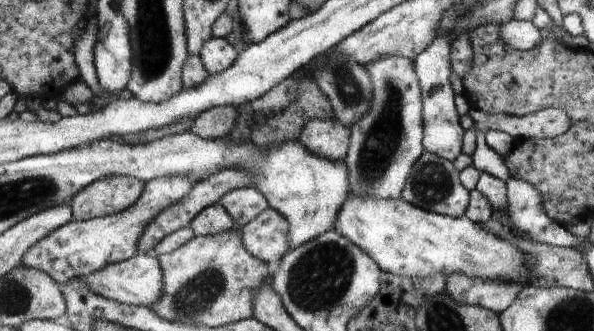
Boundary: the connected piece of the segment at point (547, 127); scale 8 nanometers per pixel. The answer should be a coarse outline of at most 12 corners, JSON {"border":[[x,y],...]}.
{"border":[[470,107],[477,131],[498,130],[524,139],[569,130],[563,110],[549,107],[524,117],[489,115]]}

